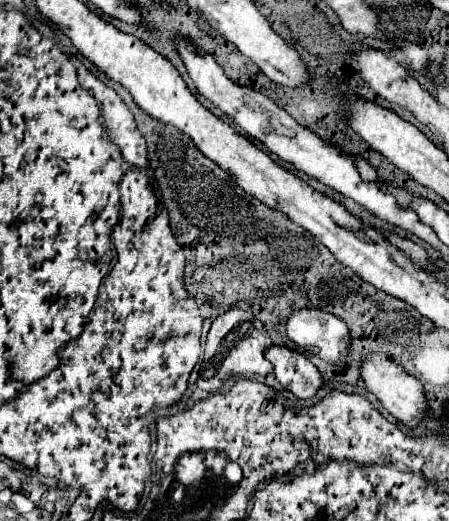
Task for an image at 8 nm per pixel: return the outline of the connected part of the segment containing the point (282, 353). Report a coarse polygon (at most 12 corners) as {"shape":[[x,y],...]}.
{"shape":[[271,345],[265,357],[277,381],[299,399],[323,387],[319,369],[301,353]]}

